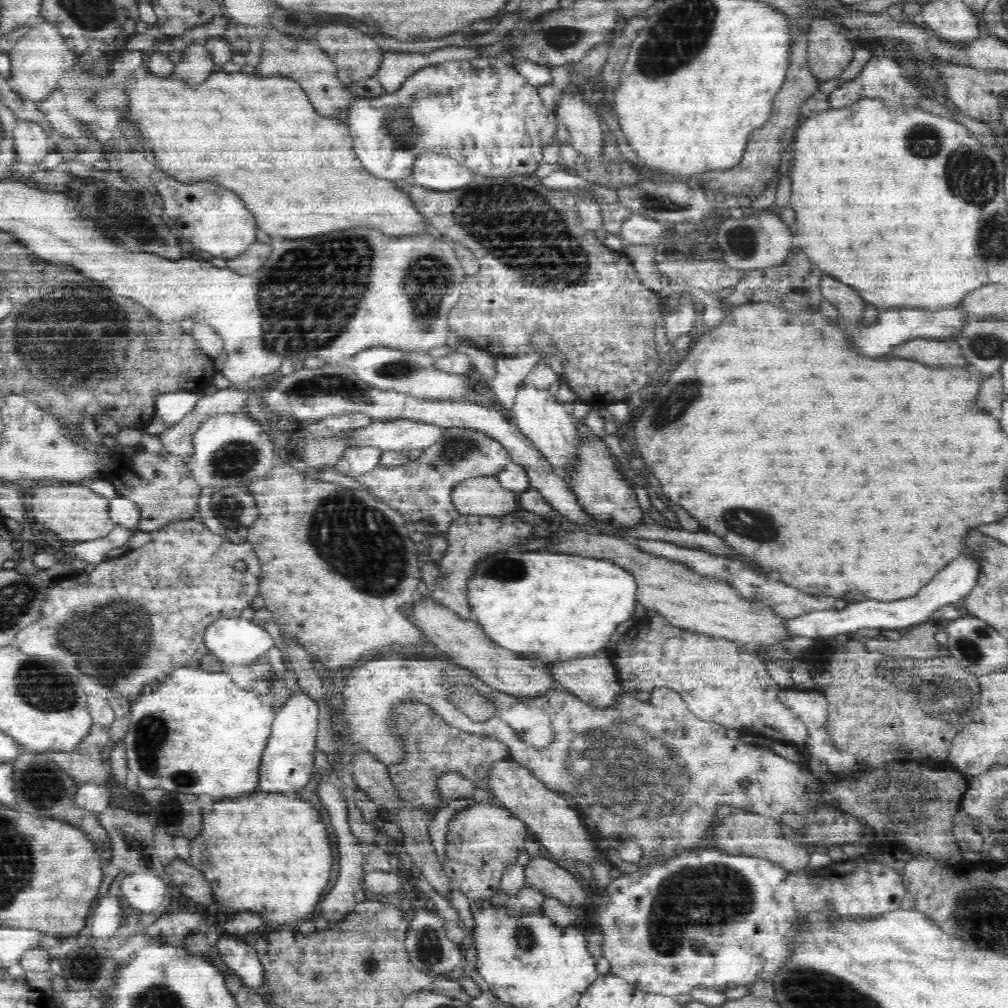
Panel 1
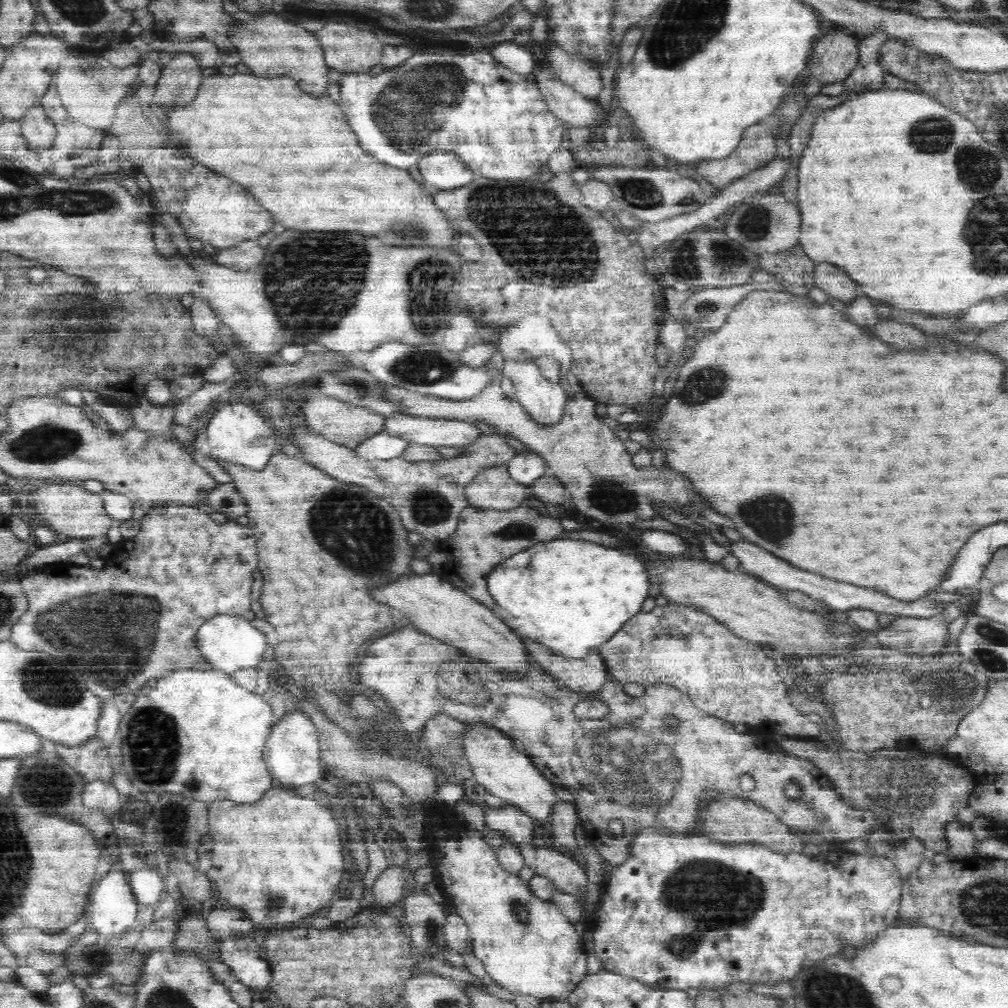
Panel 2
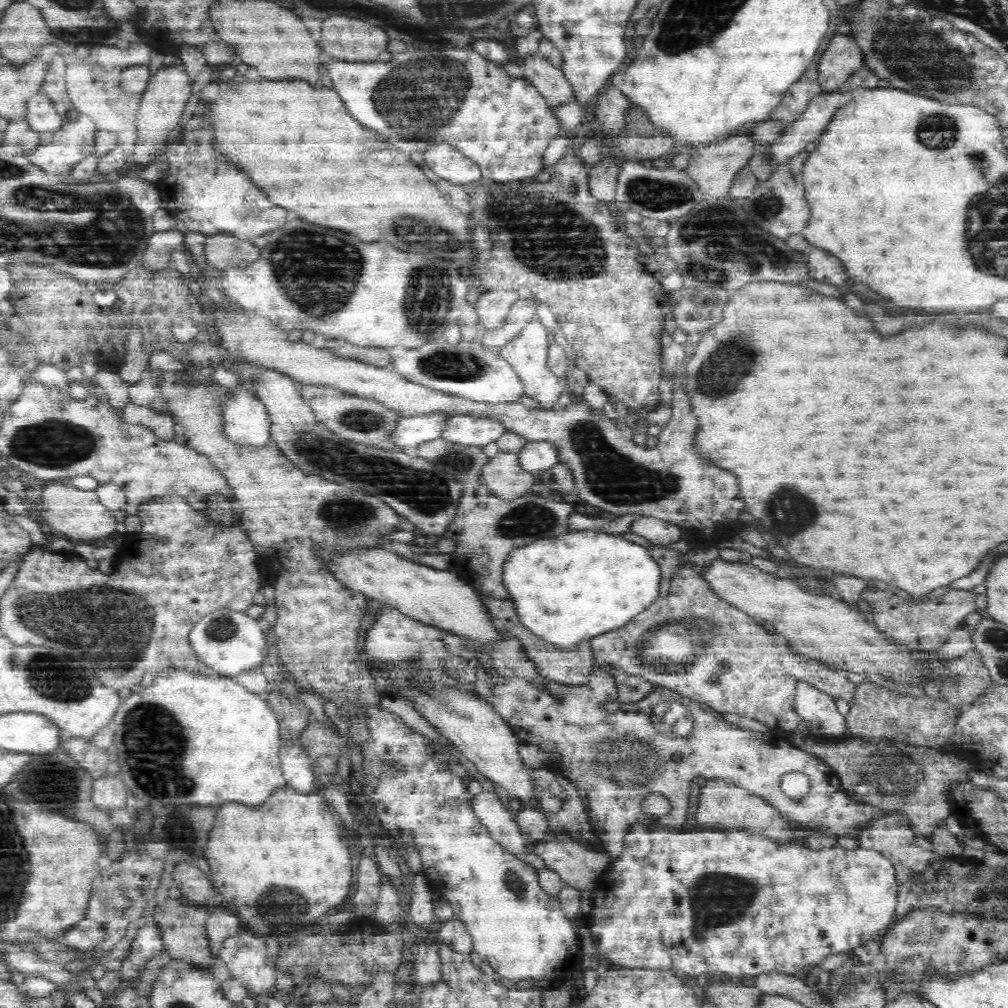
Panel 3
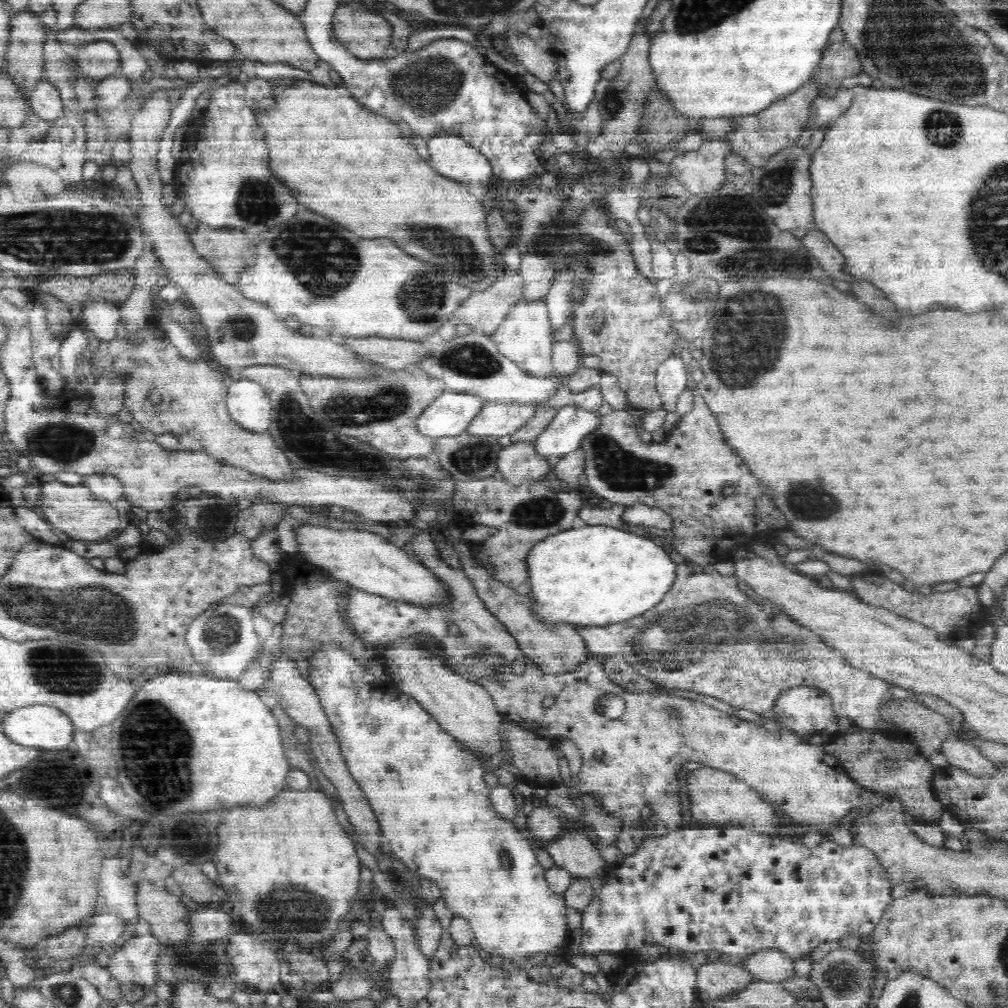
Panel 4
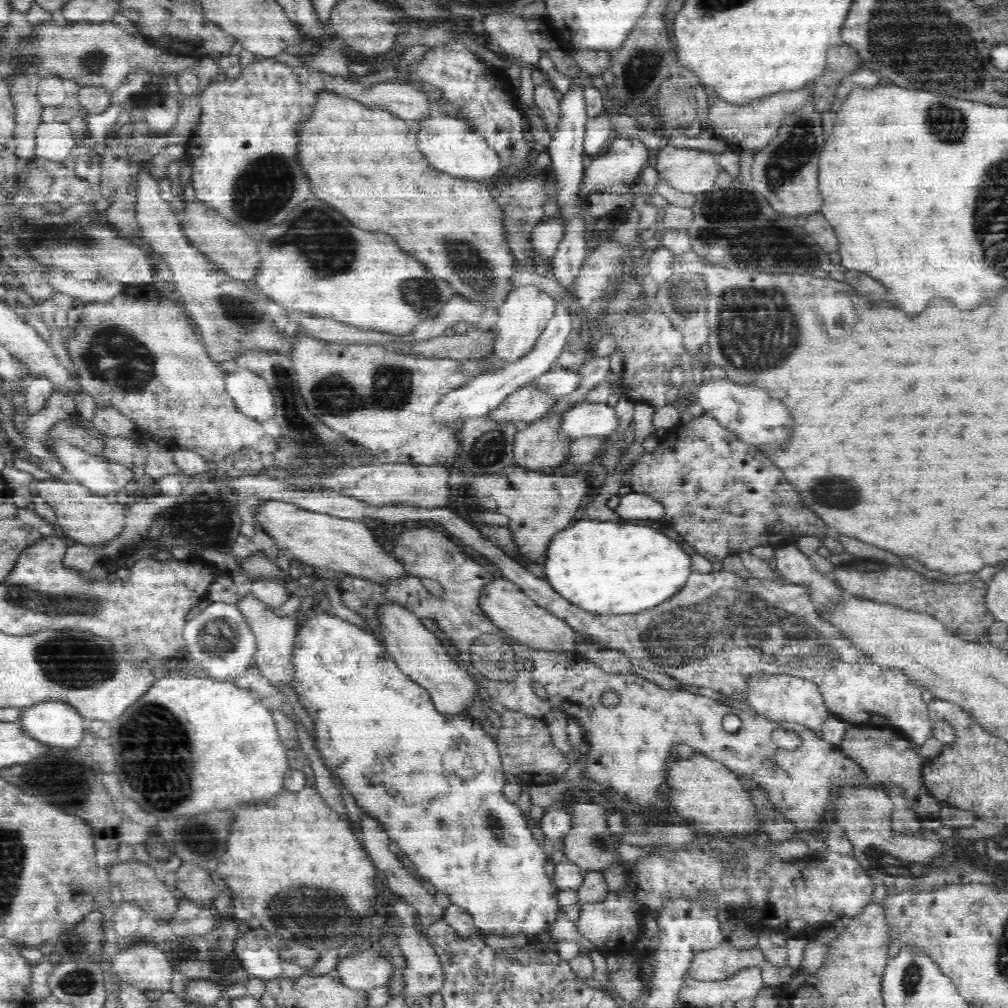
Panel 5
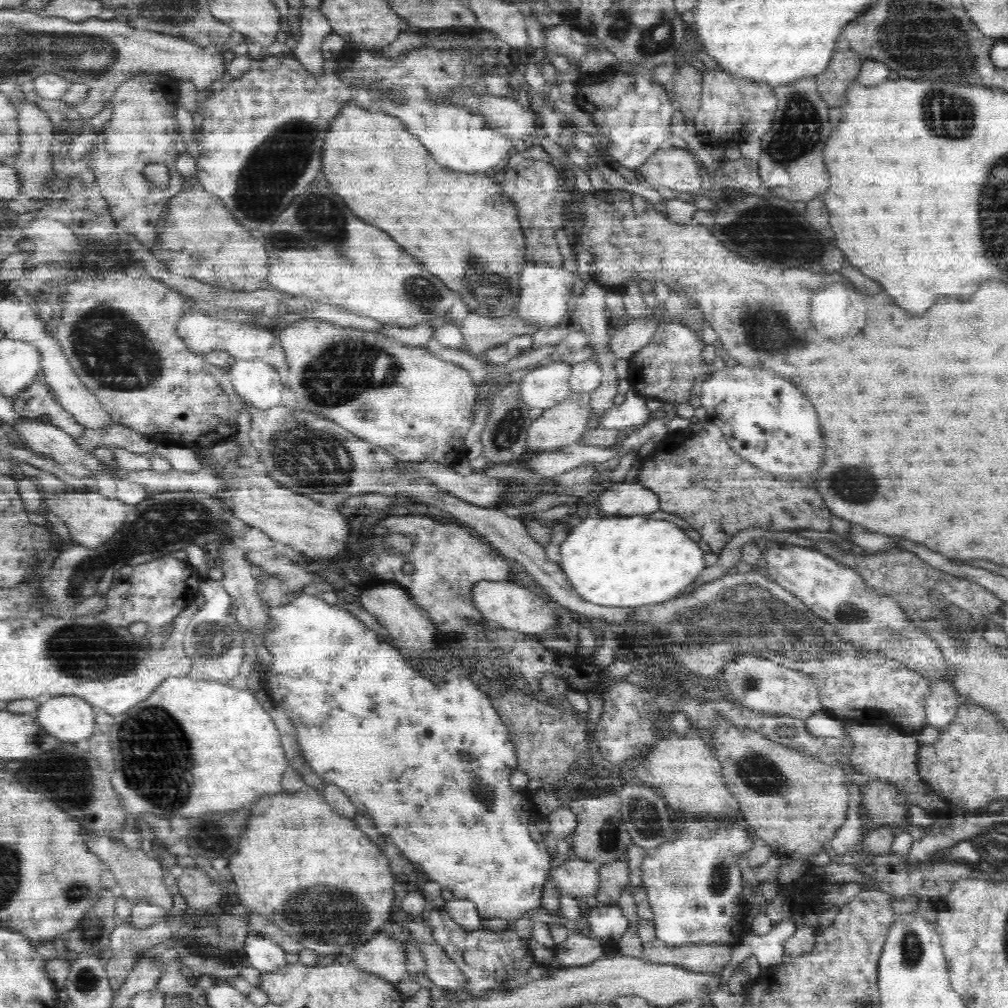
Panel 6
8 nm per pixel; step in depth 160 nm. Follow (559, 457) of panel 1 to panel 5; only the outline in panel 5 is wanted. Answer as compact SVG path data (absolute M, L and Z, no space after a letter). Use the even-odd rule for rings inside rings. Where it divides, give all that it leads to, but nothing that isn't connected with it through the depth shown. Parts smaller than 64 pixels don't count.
M520 284L510 292L504 304L497 311L499 319L496 327L499 335L496 339L493 356L499 360L510 362L528 354L538 337L544 332L546 325L557 313L558 302L550 292L542 290L537 284Z

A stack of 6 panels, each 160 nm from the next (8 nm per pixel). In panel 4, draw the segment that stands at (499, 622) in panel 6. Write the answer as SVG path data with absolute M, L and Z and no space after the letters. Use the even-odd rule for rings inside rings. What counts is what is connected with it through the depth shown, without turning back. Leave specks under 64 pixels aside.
M454 529L450 538L453 540L453 548L460 564L466 570L476 587L478 596L485 607L502 623L506 630L514 637L519 649L531 658L537 665L548 674L560 674L566 670L574 670L586 657L587 648L580 633L574 629L574 625L568 622L550 622L543 616L539 616L539 606L535 604L533 597L521 594L516 588L508 586L494 578L484 568L477 565L472 554L468 551L468 545L462 537L462 530Z

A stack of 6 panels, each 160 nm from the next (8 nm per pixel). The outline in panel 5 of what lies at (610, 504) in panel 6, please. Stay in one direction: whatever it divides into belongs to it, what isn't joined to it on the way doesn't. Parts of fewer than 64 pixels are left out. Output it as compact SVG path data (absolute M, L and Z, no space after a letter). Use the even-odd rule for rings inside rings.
M623 490L620 504L616 506L616 514L624 519L656 519L662 520L664 507L649 495L637 491Z

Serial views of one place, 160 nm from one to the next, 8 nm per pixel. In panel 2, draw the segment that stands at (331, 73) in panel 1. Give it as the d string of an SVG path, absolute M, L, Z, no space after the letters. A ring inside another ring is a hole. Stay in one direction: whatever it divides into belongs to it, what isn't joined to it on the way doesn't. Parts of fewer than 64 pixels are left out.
M264 12L262 16L252 17L248 22L243 22L237 15L232 18L238 19L239 23L232 24L226 30L226 36L237 48L241 61L252 69L252 73L263 78L289 77L298 82L298 87L304 92L310 92L314 96L326 94L329 85L326 74L329 67L324 62L318 38L312 32L280 18L274 12Z

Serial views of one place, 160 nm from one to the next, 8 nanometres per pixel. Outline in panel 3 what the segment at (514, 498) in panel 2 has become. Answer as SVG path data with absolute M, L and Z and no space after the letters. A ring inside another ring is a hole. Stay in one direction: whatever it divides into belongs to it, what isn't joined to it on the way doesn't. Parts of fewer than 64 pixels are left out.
M500 451L484 466L481 479L504 499L519 498L538 482L538 473L524 469L520 462L520 451Z

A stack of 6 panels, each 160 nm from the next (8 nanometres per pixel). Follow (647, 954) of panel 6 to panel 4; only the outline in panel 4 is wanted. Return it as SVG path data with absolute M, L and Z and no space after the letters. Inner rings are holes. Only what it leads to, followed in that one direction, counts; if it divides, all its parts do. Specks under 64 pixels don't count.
M724 955L714 961L706 961L697 970L697 994L699 1001L708 1002L716 996L740 991L752 980L753 975L743 961Z

